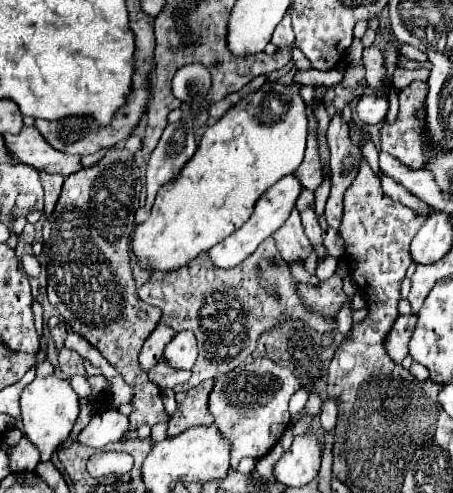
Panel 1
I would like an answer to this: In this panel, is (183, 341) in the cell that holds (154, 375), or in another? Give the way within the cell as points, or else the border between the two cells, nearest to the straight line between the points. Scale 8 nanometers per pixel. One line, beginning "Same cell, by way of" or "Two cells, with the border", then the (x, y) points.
Two cells, with the border (162, 359), (169, 363), (169, 365), (172, 368), (178, 370), (191, 370)

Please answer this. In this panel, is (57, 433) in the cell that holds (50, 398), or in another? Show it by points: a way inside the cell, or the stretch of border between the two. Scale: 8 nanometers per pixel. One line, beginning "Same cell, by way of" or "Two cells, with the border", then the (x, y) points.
Same cell, by way of (50, 416)

